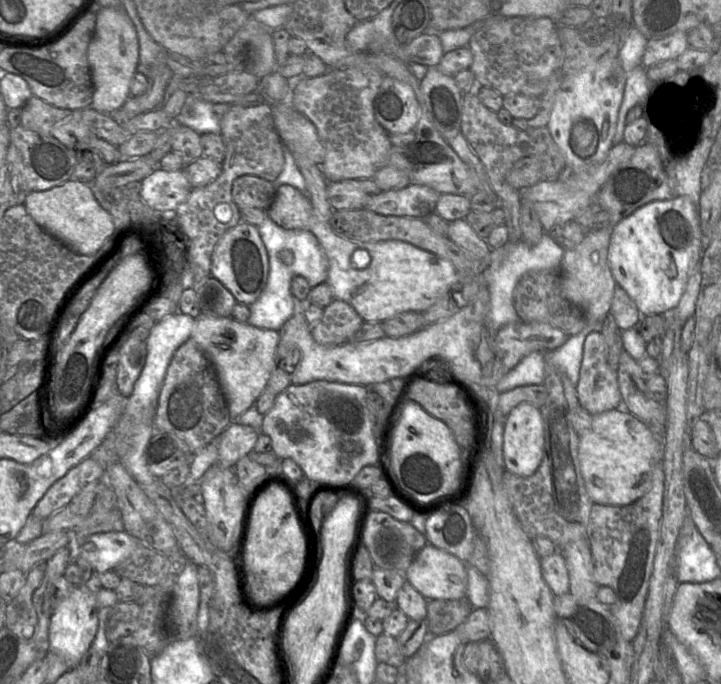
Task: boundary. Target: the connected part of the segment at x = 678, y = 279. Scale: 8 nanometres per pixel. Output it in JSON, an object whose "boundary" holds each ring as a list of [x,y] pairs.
{"boundary":[[[674,196],[646,203],[615,225],[608,248],[608,263],[616,284],[632,298],[638,311],[643,315],[664,314],[677,306],[691,271],[699,264],[701,267],[702,254],[697,205],[687,196]]]}

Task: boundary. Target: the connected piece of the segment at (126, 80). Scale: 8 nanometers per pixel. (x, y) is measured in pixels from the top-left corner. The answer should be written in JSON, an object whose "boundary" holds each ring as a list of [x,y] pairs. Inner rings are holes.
{"boundary":[[[100,7],[96,26],[87,50],[93,82],[91,108],[110,114],[120,109],[130,97],[130,84],[139,61],[139,41],[136,28],[126,11]]]}

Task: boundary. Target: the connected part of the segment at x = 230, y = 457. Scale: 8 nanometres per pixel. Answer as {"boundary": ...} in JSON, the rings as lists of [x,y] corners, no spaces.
{"boundary":[[[232,422],[220,435],[216,462],[225,467],[234,467],[253,447],[262,432],[251,426]]]}

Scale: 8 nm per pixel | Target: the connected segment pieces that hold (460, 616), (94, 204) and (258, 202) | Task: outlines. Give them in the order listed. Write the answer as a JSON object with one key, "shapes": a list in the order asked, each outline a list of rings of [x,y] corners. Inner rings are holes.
{"shapes":[[[[467,596],[454,600],[428,600],[426,621],[429,633],[441,636],[453,631],[473,609]]],[[[70,179],[49,190],[29,192],[24,206],[40,227],[78,254],[96,253],[115,230],[111,216],[100,206],[90,186],[80,181]]],[[[254,175],[240,176],[232,185],[232,198],[239,209],[258,208],[267,212],[275,194],[273,182]]]]}

